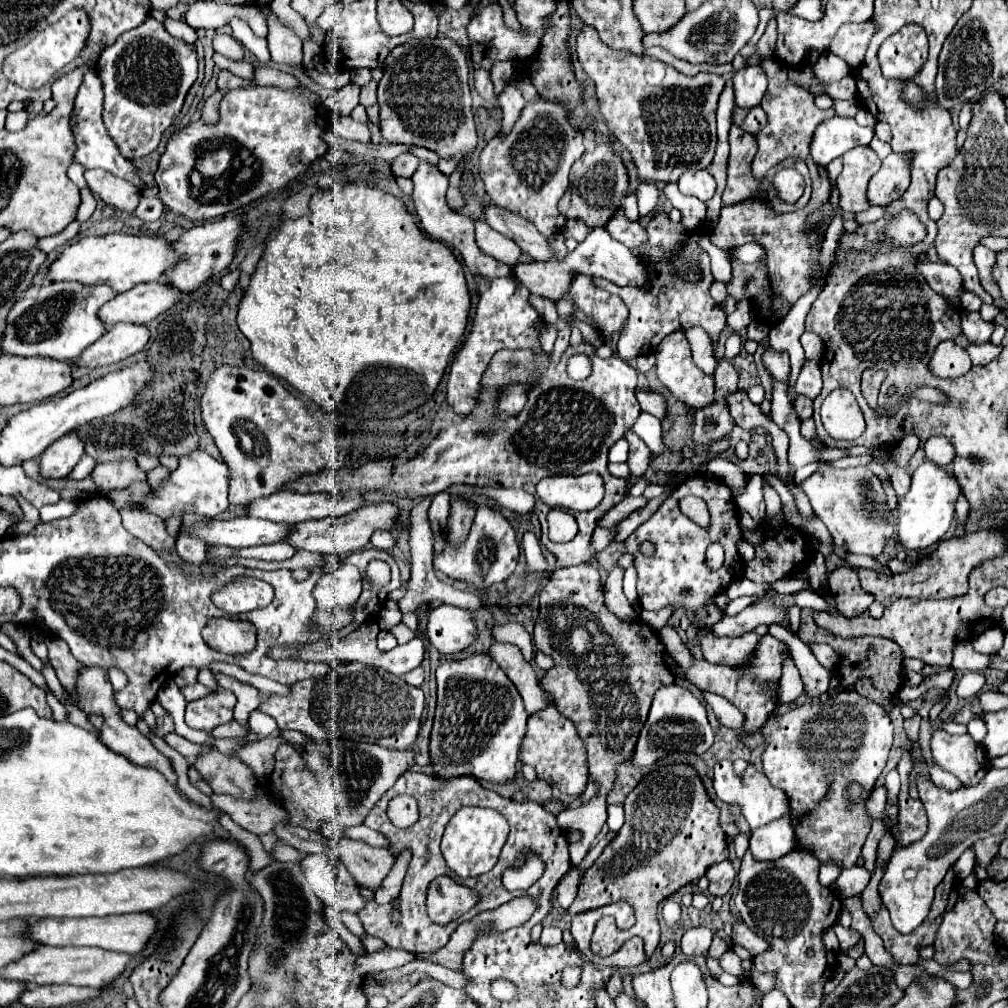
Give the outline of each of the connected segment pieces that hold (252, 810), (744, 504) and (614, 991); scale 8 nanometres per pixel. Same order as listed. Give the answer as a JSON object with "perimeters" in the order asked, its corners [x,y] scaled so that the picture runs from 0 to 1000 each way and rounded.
{"perimeters":[[[[256,784],[256,792],[248,796],[224,788],[210,788],[208,794],[214,802],[224,806],[242,823],[256,829],[268,825],[276,815],[284,812],[284,806],[280,802],[268,800],[268,794],[262,790],[260,784]]],[[[748,470],[742,476],[740,488],[730,494],[730,502],[734,504],[734,508],[744,510],[750,520],[756,520],[760,515],[760,498],[758,498],[757,484],[758,476],[754,474],[754,470]]],[[[611,962],[607,968],[605,968],[605,972],[601,974],[601,982],[603,982],[603,986],[607,988],[607,990],[611,990],[615,984],[619,984],[619,980],[617,980],[617,970],[615,970],[615,964]]]]}

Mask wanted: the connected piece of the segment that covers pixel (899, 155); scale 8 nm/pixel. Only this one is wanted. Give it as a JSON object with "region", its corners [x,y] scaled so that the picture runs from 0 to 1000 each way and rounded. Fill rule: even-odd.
{"region":[[[885,151],[877,157],[875,167],[865,175],[861,185],[863,202],[883,202],[903,183],[907,151]]]}

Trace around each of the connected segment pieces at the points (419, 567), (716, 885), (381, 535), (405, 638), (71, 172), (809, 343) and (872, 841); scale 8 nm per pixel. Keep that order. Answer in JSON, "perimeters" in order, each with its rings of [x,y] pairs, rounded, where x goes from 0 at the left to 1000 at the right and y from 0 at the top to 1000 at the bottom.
{"perimeters":[[[[423,492],[419,494],[411,506],[409,506],[409,512],[407,512],[407,548],[409,548],[409,571],[407,571],[407,577],[405,577],[405,587],[403,591],[395,597],[397,599],[397,605],[399,607],[411,607],[419,597],[429,597],[429,595],[438,595],[442,599],[450,599],[450,601],[456,601],[456,603],[462,603],[462,605],[480,605],[482,601],[478,599],[478,595],[464,587],[464,585],[454,585],[446,579],[440,579],[438,575],[433,573],[433,567],[429,563],[429,526],[427,526],[427,520],[425,520],[425,500],[429,498],[429,492]]],[[[718,853],[718,855],[708,857],[706,861],[702,861],[700,869],[704,873],[704,881],[702,881],[704,889],[718,889],[724,883],[726,875],[728,875],[730,863],[728,863],[724,853]]],[[[371,528],[367,538],[369,538],[371,544],[379,544],[379,546],[385,546],[385,548],[389,548],[393,544],[393,536],[385,528]]],[[[399,617],[391,621],[387,625],[387,628],[394,634],[396,639],[401,639],[413,631],[413,628],[407,625]]],[[[71,163],[69,167],[67,167],[67,177],[81,188],[81,187],[85,187],[85,179],[83,179],[83,167],[79,165],[79,163]]],[[[798,329],[796,335],[794,335],[794,339],[796,339],[796,345],[800,349],[800,355],[808,355],[808,357],[813,357],[815,355],[817,341],[815,341],[813,333],[810,333],[806,329]]],[[[867,813],[864,818],[864,823],[860,829],[857,841],[855,841],[854,849],[857,849],[857,861],[859,863],[867,863],[867,847],[869,847],[869,841],[873,832],[879,827],[876,815],[874,813]]]]}

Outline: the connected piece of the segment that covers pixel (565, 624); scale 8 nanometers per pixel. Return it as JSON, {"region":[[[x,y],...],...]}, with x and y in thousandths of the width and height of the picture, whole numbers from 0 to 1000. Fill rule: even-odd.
{"region":[[[583,560],[556,563],[548,569],[538,585],[538,625],[530,625],[530,639],[550,655],[550,663],[536,673],[536,683],[550,692],[554,706],[569,716],[581,740],[585,770],[595,776],[591,794],[554,808],[558,821],[573,821],[577,825],[577,833],[565,839],[567,857],[573,859],[601,815],[599,788],[609,776],[609,760],[623,754],[649,687],[659,679],[667,679],[669,671],[659,663],[659,641],[653,629],[639,617],[613,615],[599,601],[593,565]],[[552,601],[554,623],[548,623],[548,605]]]}

